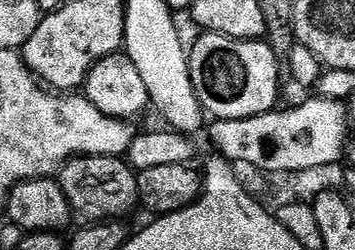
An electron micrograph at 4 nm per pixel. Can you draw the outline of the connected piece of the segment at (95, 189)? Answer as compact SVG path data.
M123 157L114 158L72 158L61 166L58 181L66 200L72 209L73 219L84 226L94 226L98 222L120 220L133 205L137 205L136 197L137 171L128 165Z

